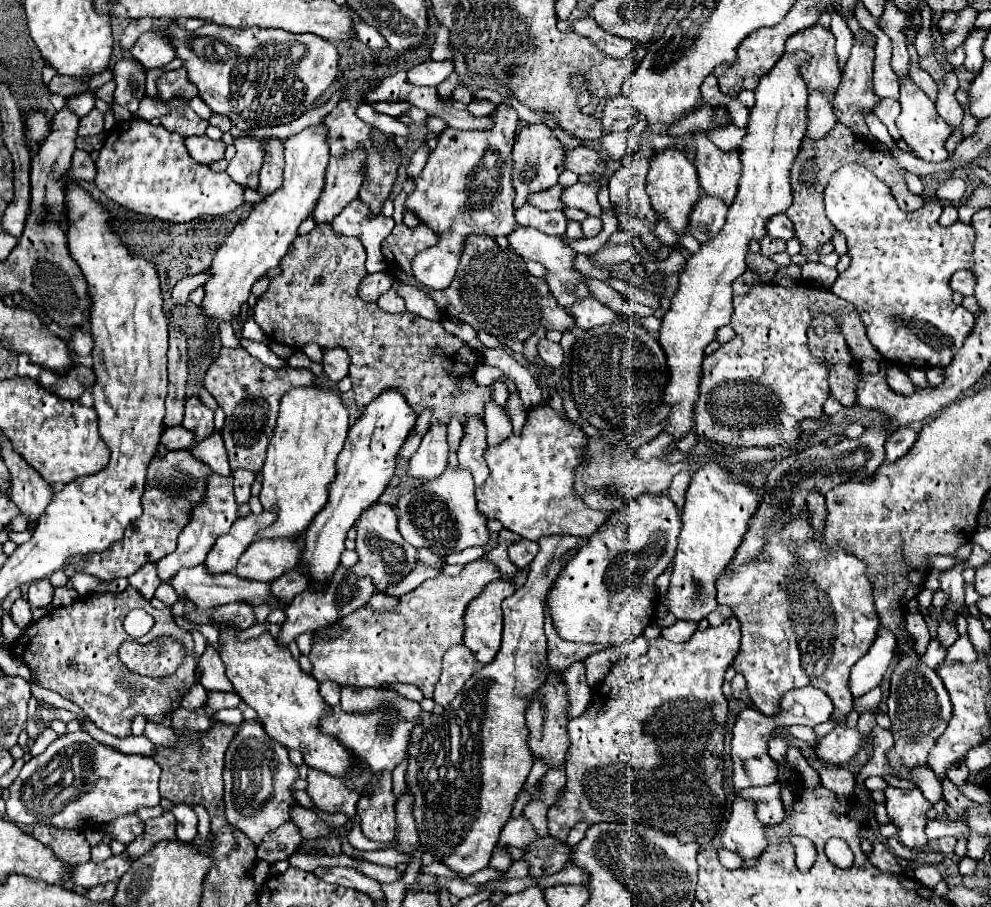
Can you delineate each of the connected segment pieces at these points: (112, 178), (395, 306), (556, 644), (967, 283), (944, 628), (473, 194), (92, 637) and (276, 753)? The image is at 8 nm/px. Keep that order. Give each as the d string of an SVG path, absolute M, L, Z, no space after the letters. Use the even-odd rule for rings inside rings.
M129 119L123 123L115 123L115 127L107 133L103 149L97 159L97 175L95 185L117 205L157 217L161 221L171 223L187 223L195 217L217 217L235 211L243 203L243 187L237 185L227 173L213 173L207 165L195 163L185 147L185 139L177 133L167 131L163 125L151 125L143 119Z
M389 289L387 293L383 293L381 299L377 299L377 305L389 313L403 313L405 311L405 301L397 295L395 289Z
M545 603L545 637L547 637L547 649L549 649L549 665L551 669L555 671L563 671L567 669L573 661L579 661L591 653L607 649L607 646L601 646L600 644L583 644L583 643L569 643L569 641L563 641L553 623L551 623L551 613L549 613L549 607Z
M967 269L953 273L953 277L951 277L951 289L953 291L959 291L961 295L973 295L973 287L975 287L973 273L969 273Z
M941 619L939 627L937 627L937 635L939 635L939 639L945 643L945 647L951 647L951 645L959 639L959 633L957 633L955 625L945 623L945 619Z
M499 103L497 109L489 117L493 117L493 127L489 127L485 131L481 131L481 129L461 131L461 129L447 127L439 135L439 143L437 143L435 151L429 153L425 169L413 181L415 183L413 195L409 195L407 201L405 201L407 211L413 211L415 215L419 215L423 223L429 223L429 227L441 235L437 245L427 247L425 251L421 251L411 263L413 275L417 277L417 281L423 283L429 289L449 287L449 283L455 277L457 265L459 265L459 255L461 255L461 245L463 245L465 235L475 233L475 235L497 237L497 235L509 235L515 227L513 183L511 183L511 169L513 169L511 147L515 143L519 115L517 115L517 111L513 109L511 103Z
M127 587L123 593L97 593L97 597L81 597L73 605L51 609L49 615L25 629L21 639L13 645L11 653L19 657L33 673L37 673L39 683L45 689L57 691L65 699L79 705L99 729L115 737L131 735L131 719L135 713L151 717L175 711L181 697L193 685L197 669L193 637L175 623L171 613L153 609L149 601L141 599L139 591L133 587ZM131 609L145 609L155 619L155 627L137 639L137 642L147 644L167 635L179 639L187 647L187 655L173 675L163 679L141 677L119 661L117 649L123 641L129 639L123 629L123 619ZM69 661L73 661L73 665L69 665Z
M243 721L239 733L235 735L225 753L223 799L227 809L227 821L231 823L231 827L237 827L241 833L245 833L257 847L269 831L273 831L281 823L287 823L291 809L299 805L299 801L293 795L293 783L297 777L299 769L289 761L287 749L273 737L269 737L259 721ZM257 781L273 781L271 795L261 801L257 799L257 791L261 791Z

